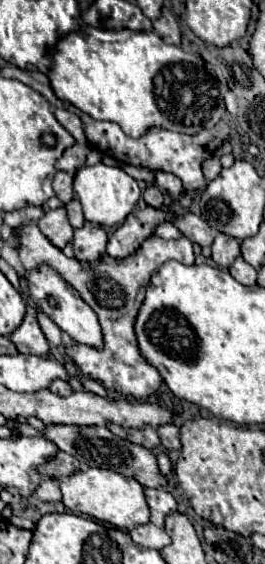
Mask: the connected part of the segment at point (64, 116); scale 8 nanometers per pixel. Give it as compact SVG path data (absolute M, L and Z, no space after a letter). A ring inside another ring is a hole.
M55 109L55 117L77 139L79 145L87 145L87 139L85 139L85 133L83 133L83 123L75 113L69 113L67 109Z

